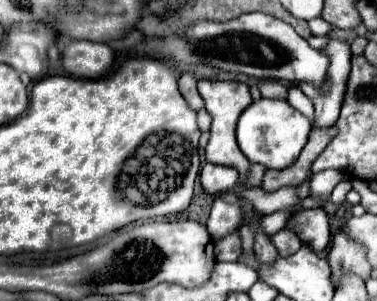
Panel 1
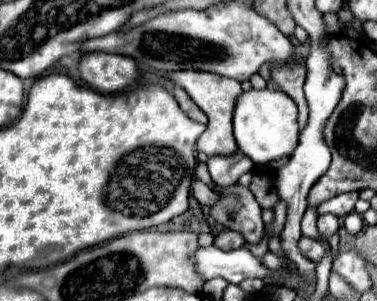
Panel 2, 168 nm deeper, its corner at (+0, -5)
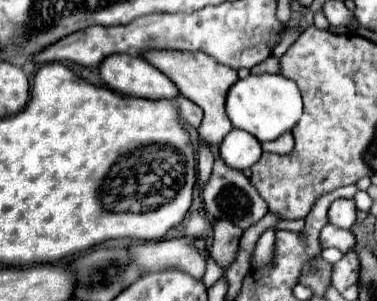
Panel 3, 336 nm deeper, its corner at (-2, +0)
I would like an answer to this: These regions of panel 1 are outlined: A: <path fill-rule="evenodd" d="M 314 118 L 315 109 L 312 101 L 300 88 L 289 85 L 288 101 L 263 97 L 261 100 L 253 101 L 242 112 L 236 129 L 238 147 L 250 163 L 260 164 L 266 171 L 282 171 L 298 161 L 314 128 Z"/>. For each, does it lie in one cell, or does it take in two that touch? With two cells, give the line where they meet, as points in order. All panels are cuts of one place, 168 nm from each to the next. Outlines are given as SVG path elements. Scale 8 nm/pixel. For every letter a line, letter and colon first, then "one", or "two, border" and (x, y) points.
A: two, border (287, 102), (299, 111), (311, 121)

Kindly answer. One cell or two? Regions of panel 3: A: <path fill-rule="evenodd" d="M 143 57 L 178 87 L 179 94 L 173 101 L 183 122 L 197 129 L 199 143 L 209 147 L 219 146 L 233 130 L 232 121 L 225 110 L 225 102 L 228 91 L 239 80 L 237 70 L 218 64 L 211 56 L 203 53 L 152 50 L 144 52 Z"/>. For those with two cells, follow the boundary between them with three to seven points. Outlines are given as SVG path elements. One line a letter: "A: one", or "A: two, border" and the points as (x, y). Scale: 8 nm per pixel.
A: two, border (179, 93), (193, 101), (202, 110), (201, 122), (197, 128)

